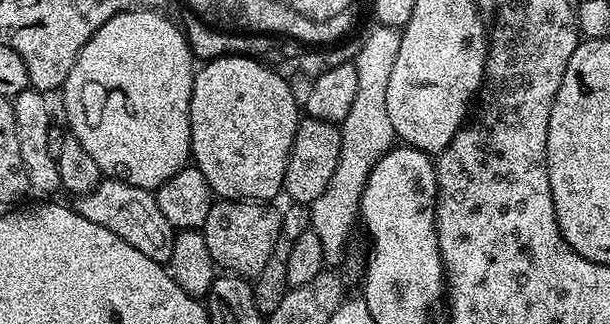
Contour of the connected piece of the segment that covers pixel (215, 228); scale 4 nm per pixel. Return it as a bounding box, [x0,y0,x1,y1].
[201,201,283,281]

